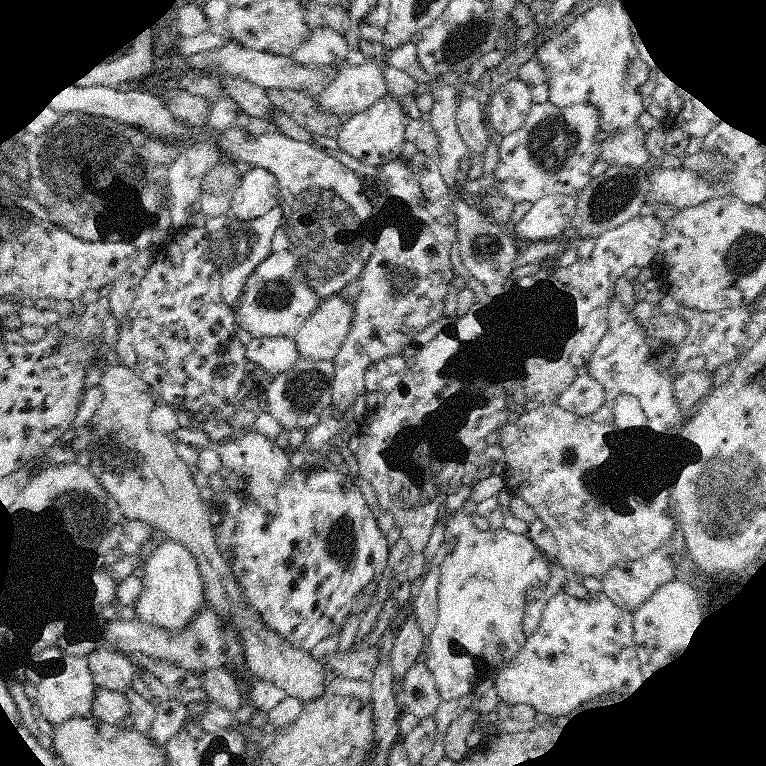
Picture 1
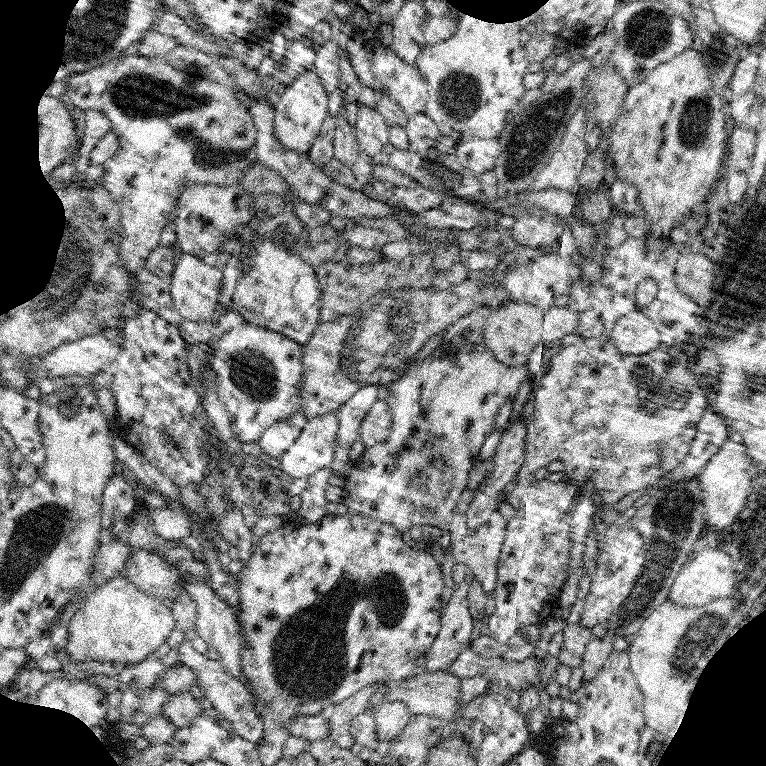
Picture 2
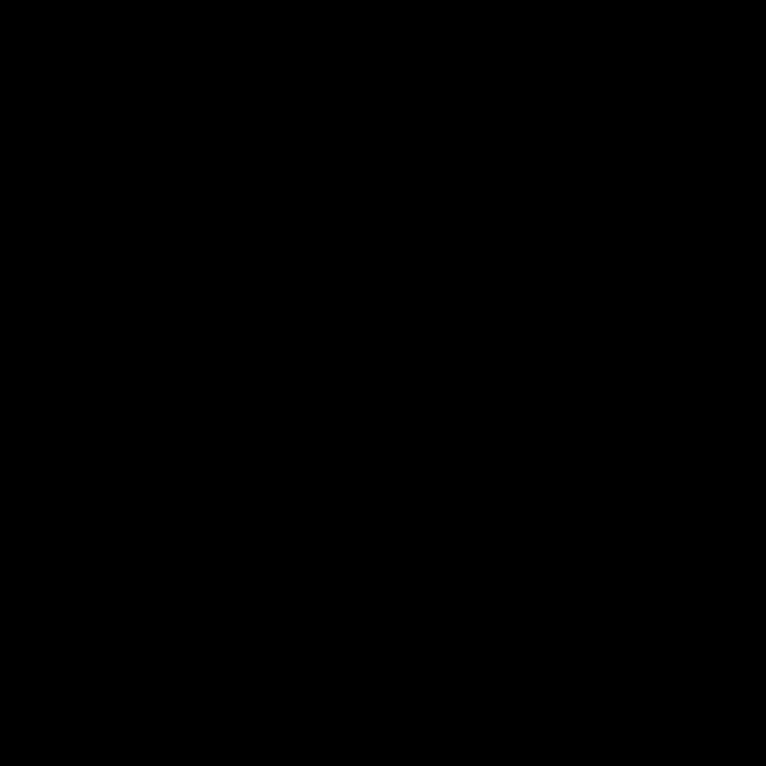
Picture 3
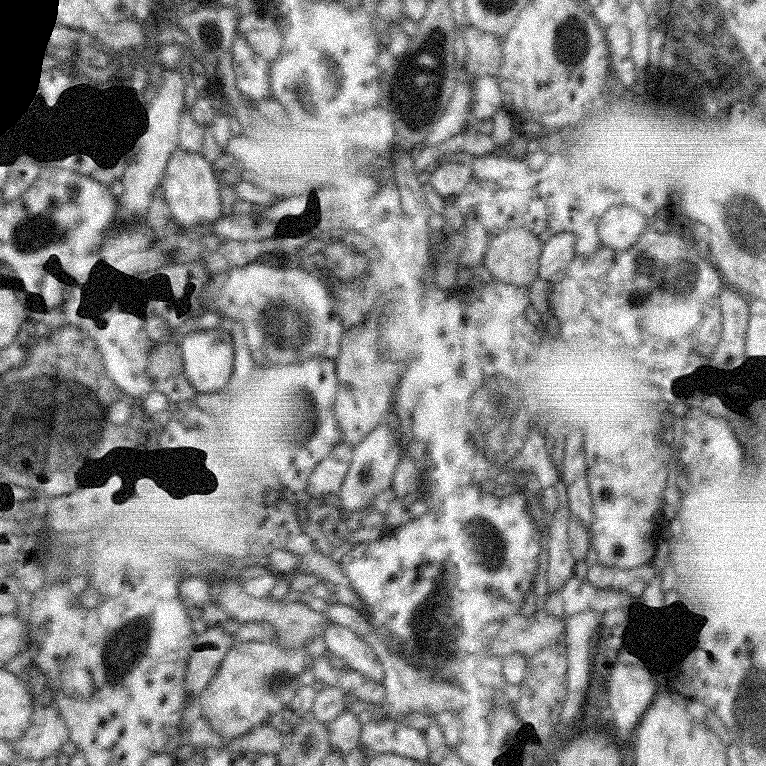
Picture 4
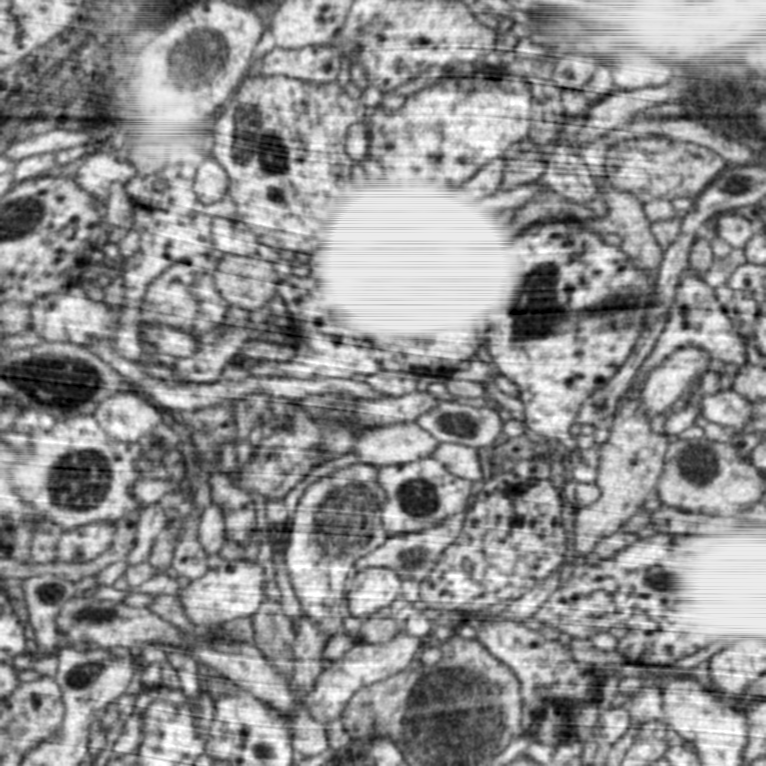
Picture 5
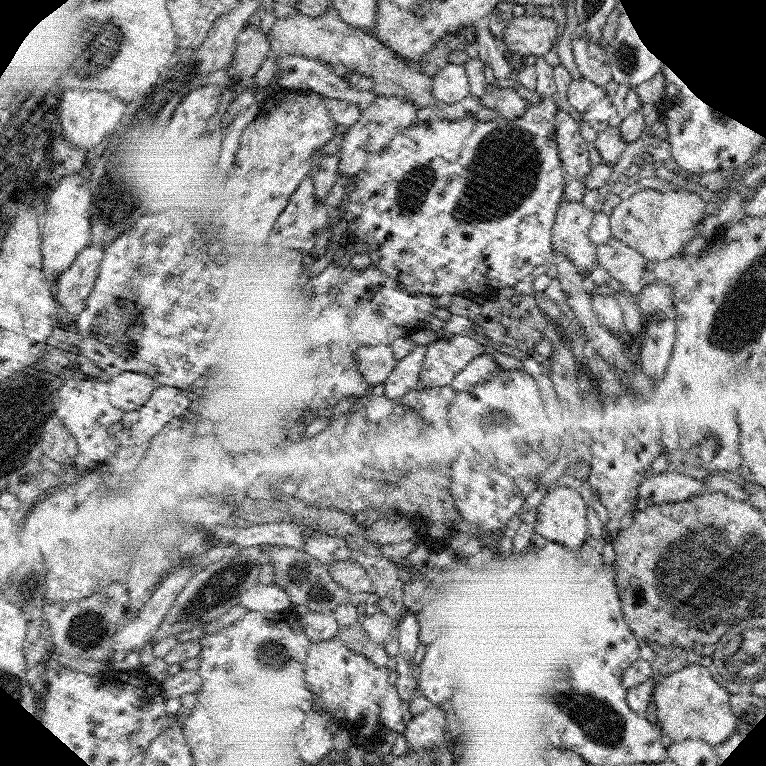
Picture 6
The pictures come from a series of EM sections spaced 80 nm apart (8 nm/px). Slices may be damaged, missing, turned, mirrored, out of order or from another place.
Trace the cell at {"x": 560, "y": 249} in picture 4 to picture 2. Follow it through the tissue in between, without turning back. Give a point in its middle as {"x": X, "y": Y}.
{"x": 550, "y": 324}

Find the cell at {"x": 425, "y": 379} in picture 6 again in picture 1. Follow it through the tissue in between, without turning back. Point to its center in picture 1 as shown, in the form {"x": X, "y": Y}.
{"x": 295, "y": 397}

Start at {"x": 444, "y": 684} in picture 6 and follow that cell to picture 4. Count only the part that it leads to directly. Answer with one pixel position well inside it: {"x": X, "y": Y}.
{"x": 189, "y": 186}

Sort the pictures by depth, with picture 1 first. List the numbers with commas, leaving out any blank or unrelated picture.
1, 5, 4, 2, 6

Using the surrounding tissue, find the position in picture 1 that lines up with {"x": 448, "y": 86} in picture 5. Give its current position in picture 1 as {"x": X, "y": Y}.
{"x": 502, "y": 630}

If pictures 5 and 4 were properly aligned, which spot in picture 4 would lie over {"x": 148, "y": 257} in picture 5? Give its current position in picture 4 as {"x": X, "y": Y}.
{"x": 526, "y": 176}

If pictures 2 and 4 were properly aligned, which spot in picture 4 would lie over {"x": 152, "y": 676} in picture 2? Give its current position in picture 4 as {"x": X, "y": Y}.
{"x": 302, "y": 707}

